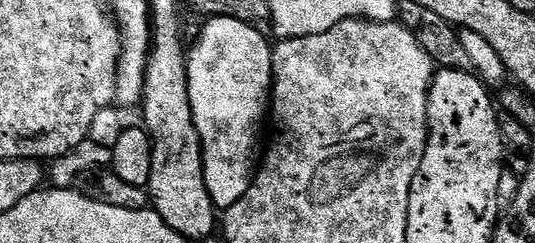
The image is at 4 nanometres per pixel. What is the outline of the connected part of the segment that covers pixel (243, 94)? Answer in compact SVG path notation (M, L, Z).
M209 18L196 47L187 51L188 91L204 149L204 179L217 211L229 210L250 188L258 169L256 145L269 117L272 100L272 46L250 24Z

